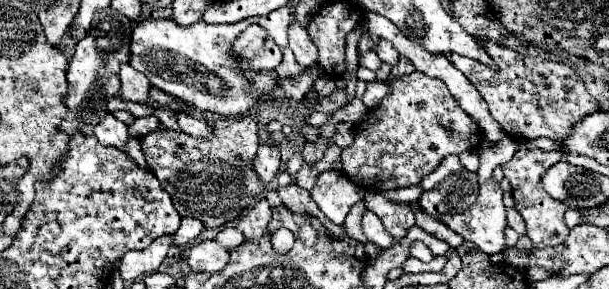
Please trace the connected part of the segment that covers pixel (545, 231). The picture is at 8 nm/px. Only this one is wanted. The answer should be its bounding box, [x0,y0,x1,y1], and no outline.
[503,148,569,248]

